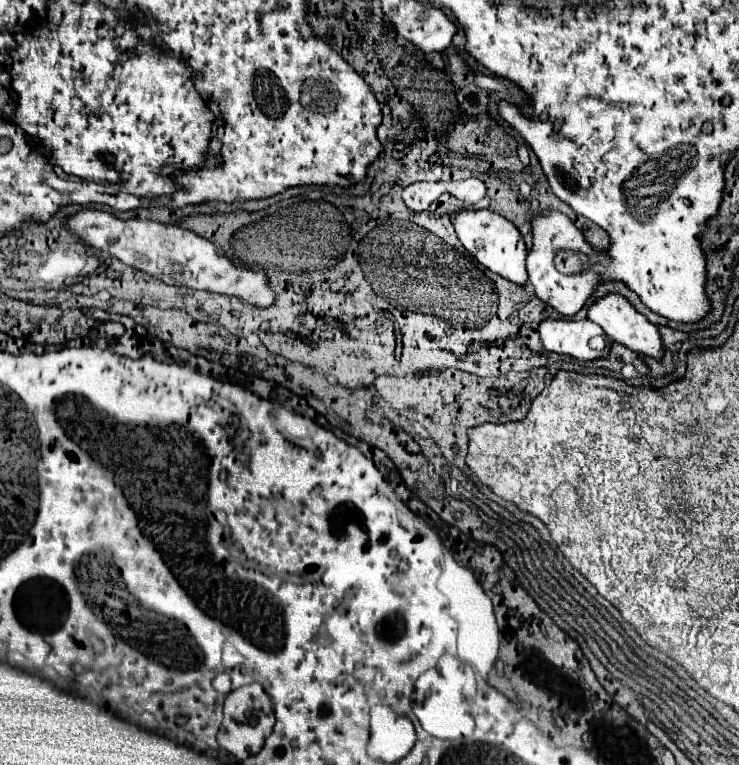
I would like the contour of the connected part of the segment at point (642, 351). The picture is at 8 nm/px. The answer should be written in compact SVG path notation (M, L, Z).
M615 293L605 295L595 305L589 307L587 317L593 319L593 323L597 323L609 335L609 339L613 343L621 343L623 347L627 347L627 349L631 349L631 351L635 351L639 355L645 355L645 357L653 357L657 361L663 359L665 349L663 349L663 341L661 341L661 335L659 335L657 325L649 323L639 311L635 311L633 305L625 297L615 295Z

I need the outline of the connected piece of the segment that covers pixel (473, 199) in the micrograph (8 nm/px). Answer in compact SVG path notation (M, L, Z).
M475 177L465 179L465 181L449 181L449 183L457 183L451 195L461 199L463 203L471 203L473 205L473 203L477 203L477 201L481 201L485 197L485 185Z

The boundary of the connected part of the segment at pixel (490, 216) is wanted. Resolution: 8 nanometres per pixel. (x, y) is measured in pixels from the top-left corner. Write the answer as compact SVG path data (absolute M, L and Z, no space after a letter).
M481 209L481 211L461 211L461 213L455 213L451 217L453 221L453 227L457 231L457 237L459 241L463 243L463 247L489 271L509 279L511 283L515 285L521 285L525 287L529 277L527 277L527 269L525 269L525 257L527 257L527 247L525 247L525 241L521 237L521 233L517 231L517 227L507 221L505 217L493 213L493 211L487 211L487 209Z

